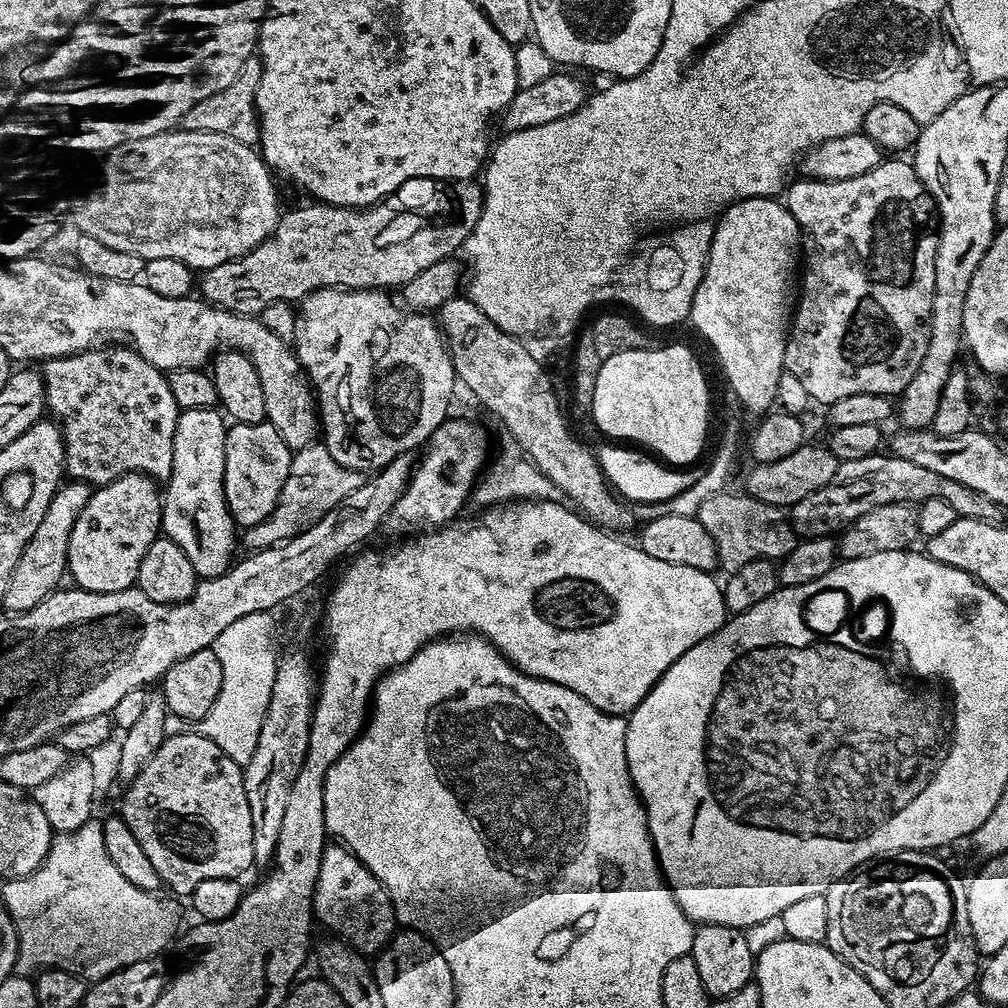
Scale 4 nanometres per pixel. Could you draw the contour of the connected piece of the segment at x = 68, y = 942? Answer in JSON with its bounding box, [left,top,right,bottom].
[2,822,180,982]

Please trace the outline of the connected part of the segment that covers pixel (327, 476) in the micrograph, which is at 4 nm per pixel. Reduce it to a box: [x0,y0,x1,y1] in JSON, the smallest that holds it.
[243,442,365,550]

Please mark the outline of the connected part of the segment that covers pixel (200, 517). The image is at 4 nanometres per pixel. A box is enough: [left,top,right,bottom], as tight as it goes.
[160,407,238,578]

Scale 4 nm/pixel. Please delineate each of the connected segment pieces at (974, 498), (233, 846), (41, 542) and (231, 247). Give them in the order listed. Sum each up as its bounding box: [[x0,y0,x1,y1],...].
[[790,454,1001,538],[118,730,254,898],[3,482,93,613],[72,130,282,270]]

